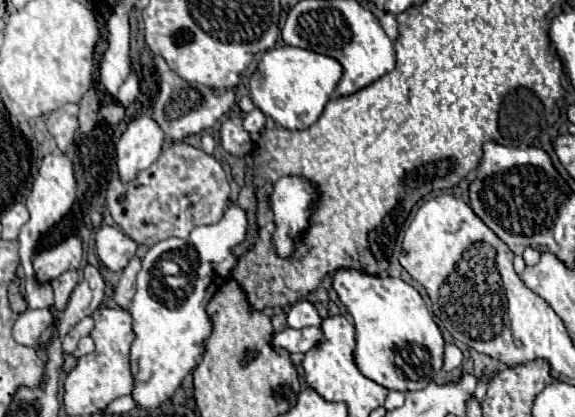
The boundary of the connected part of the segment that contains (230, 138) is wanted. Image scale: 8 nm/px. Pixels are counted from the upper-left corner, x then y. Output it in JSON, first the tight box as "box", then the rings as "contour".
{"box":[220,117,252,155],"contour":[[[234,117],[234,119],[226,119],[220,127],[220,139],[222,139],[222,145],[228,153],[232,155],[246,155],[252,151],[252,141],[248,137],[248,133],[244,131],[242,127],[242,119]]]}

